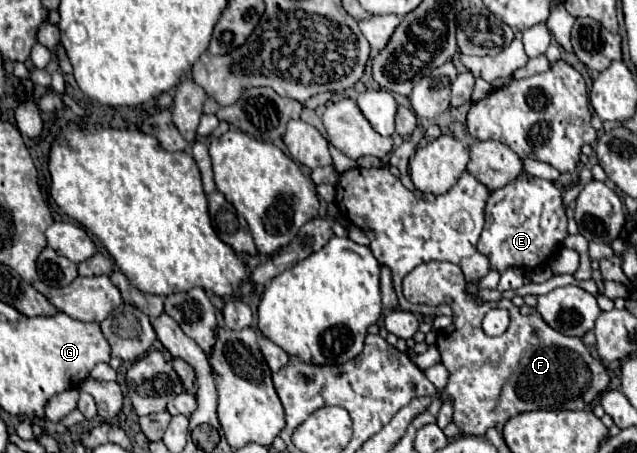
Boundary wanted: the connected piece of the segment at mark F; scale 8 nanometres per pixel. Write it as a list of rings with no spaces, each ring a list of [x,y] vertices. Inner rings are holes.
[[[429,261],[429,263],[417,265],[417,267],[415,267],[413,271],[409,271],[409,275],[405,275],[405,279],[403,279],[403,295],[405,295],[407,301],[441,301],[441,303],[451,305],[451,309],[453,309],[453,323],[451,323],[445,331],[439,331],[439,335],[437,335],[437,349],[439,349],[439,353],[441,353],[441,363],[449,369],[449,383],[447,383],[447,387],[445,387],[445,391],[443,391],[443,397],[453,397],[453,407],[455,407],[453,423],[455,423],[465,435],[483,437],[485,431],[487,431],[489,427],[495,427],[497,431],[501,431],[503,425],[509,421],[509,417],[515,417],[517,413],[525,413],[525,411],[537,411],[537,409],[569,409],[569,411],[579,411],[579,409],[585,409],[585,407],[591,405],[591,403],[609,387],[609,383],[611,383],[611,377],[607,375],[605,365],[603,365],[601,361],[597,361],[597,359],[591,355],[589,347],[587,347],[579,337],[561,335],[559,331],[551,329],[537,313],[521,315],[519,309],[517,309],[511,301],[507,301],[507,299],[501,299],[499,303],[487,301],[487,303],[483,303],[483,305],[475,305],[475,295],[467,295],[467,287],[465,287],[463,273],[461,273],[461,269],[459,269],[457,265],[453,265],[453,263],[447,263],[447,261]],[[497,305],[505,305],[505,307],[507,307],[509,317],[511,317],[511,323],[509,323],[509,327],[507,327],[507,331],[505,331],[503,335],[499,335],[499,337],[489,337],[489,335],[481,329],[481,321],[483,321],[485,313],[487,313],[489,309],[497,307]]]

